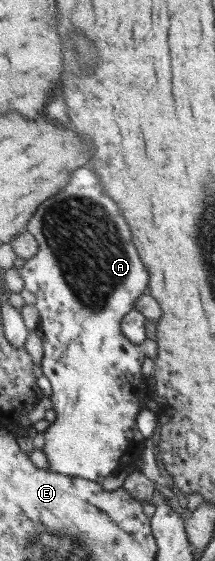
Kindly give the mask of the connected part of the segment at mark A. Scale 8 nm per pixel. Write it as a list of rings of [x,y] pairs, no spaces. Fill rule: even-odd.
[[[79,168],[75,174],[71,174],[69,183],[45,204],[41,205],[31,220],[27,224],[27,231],[33,233],[38,239],[39,252],[28,261],[25,262],[21,269],[22,278],[25,281],[26,288],[36,297],[36,308],[40,316],[38,331],[43,338],[44,356],[41,362],[59,362],[59,364],[41,364],[44,376],[51,382],[52,394],[50,400],[52,408],[56,413],[56,419],[48,426],[45,431],[45,440],[42,442],[43,450],[49,458],[48,470],[53,473],[66,475],[67,477],[83,478],[92,482],[105,482],[107,476],[111,476],[118,470],[126,466],[133,466],[137,459],[145,450],[145,436],[141,434],[141,430],[137,428],[137,414],[143,409],[147,409],[145,398],[147,398],[147,390],[143,384],[144,377],[141,373],[141,366],[145,362],[145,352],[139,344],[131,342],[125,334],[123,334],[122,322],[123,317],[127,316],[135,308],[135,301],[143,296],[143,293],[149,292],[150,274],[145,264],[142,262],[139,250],[135,248],[135,242],[131,238],[131,226],[125,222],[119,206],[105,194],[105,188],[101,186],[101,180],[95,176],[93,170],[87,168]],[[47,346],[77,346],[77,348],[63,348],[63,350],[51,350],[53,354],[49,356]]]

